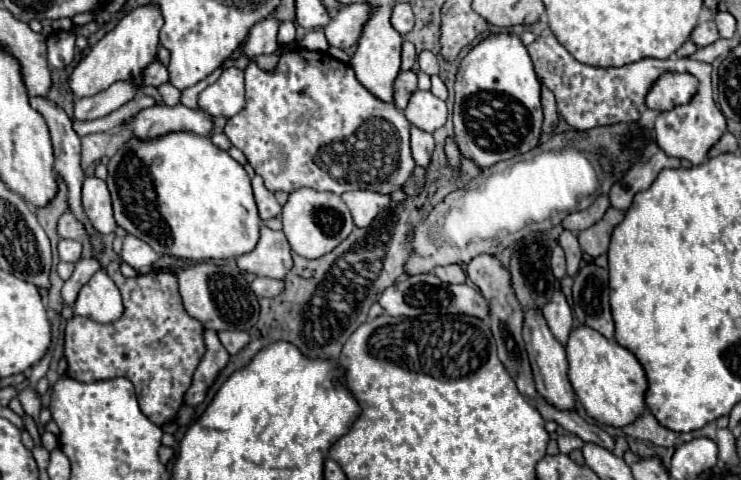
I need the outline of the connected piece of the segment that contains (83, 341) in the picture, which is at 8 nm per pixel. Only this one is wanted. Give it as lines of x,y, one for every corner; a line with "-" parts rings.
109,262
107,274
121,290
125,312
119,320
109,324
99,324
83,316
67,320
63,348
67,376
79,382
97,382
119,376
129,378
135,386
141,412
157,426
169,424
177,418
197,362
201,362
201,354
205,354
205,328
185,312
177,276
173,272
153,270
137,278
125,278
119,262

